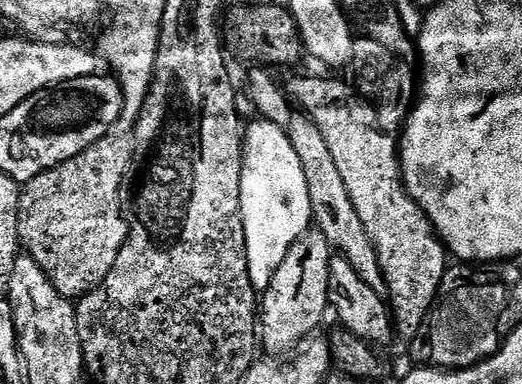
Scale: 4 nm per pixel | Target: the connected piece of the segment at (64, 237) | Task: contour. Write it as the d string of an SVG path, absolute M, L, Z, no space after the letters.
M105 137L99 139L94 145L90 145L90 149L78 153L78 157L70 157L70 161L62 161L62 165L52 167L48 171L43 171L38 177L34 177L30 182L23 184L20 192L18 221L20 222L21 248L44 270L46 277L50 277L54 289L58 289L58 293L63 295L64 298L73 301L88 295L94 288L104 282L104 278L110 273L110 269L114 265L114 261L118 257L122 245L128 240L128 220L126 218L125 208L122 206L122 199L120 203L120 186L123 185L124 178L128 175L128 166L132 163L132 151L122 140L112 138Z

